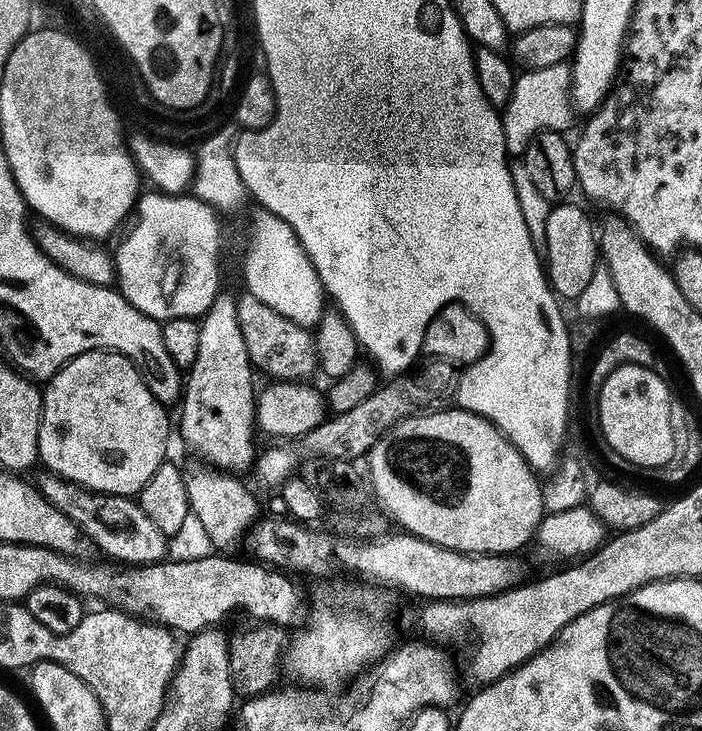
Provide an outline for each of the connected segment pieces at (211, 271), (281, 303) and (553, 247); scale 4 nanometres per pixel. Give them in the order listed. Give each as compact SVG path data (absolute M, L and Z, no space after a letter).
M150 190L145 191L143 195L136 201L134 209L134 220L136 216L136 225L129 230L124 236L124 241L114 249L115 259L115 287L126 298L126 302L130 302L130 306L134 306L142 314L146 314L152 320L159 320L161 322L170 321L174 319L193 319L203 317L204 313L214 302L216 293L221 291L222 284L220 284L220 220L215 208L204 204L197 200L192 194L169 195L164 191Z
M256 210L252 216L248 249L244 252L244 284L259 302L299 327L313 329L325 313L326 293L306 250L292 227L273 212Z
M560 202L551 207L546 220L545 230L545 253L544 253L544 266L546 269L546 275L549 279L553 291L561 298L566 300L575 300L582 294L583 290L586 290L586 286L589 285L590 278L598 270L598 261L600 258L598 249L598 240L594 226L586 220L585 212L574 204L568 204L569 202Z

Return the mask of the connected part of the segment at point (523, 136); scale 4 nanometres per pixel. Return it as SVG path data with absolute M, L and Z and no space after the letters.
M564 62L554 66L527 69L515 79L512 93L502 112L504 141L511 157L521 157L528 145L545 131L564 132L572 122L571 67Z

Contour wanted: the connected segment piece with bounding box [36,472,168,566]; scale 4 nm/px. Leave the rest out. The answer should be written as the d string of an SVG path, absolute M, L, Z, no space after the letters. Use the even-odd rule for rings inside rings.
M49 472L43 475L36 484L40 493L62 514L66 514L95 547L97 545L110 557L130 566L159 563L167 557L168 538L148 519L133 497L91 492Z

